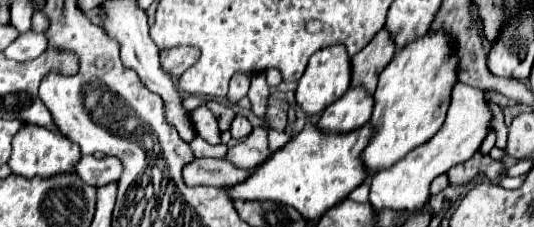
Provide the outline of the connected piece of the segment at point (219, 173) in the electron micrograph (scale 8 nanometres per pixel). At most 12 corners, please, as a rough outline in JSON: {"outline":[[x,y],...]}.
{"outline":[[195,159],[183,169],[185,183],[229,189],[253,169],[231,161]]}

